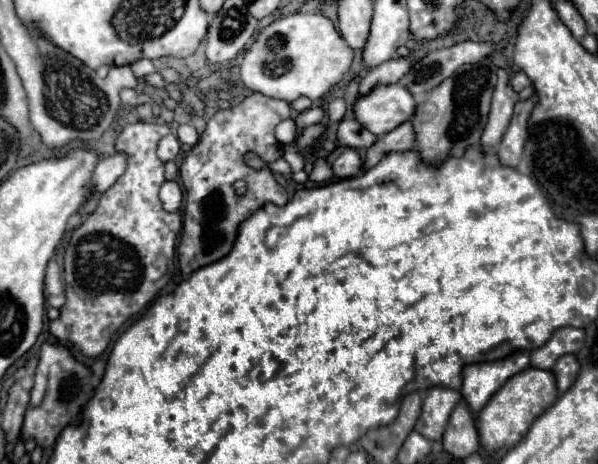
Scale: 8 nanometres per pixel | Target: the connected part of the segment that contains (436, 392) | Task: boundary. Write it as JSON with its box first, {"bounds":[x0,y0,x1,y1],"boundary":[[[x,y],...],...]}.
{"bounds":[416,386,462,440],"boundary":[[[434,386],[426,390],[424,402],[422,402],[422,414],[416,422],[416,432],[422,436],[428,436],[428,440],[440,440],[444,434],[444,428],[448,424],[448,418],[452,414],[452,408],[462,400],[462,394],[452,388]]]}

